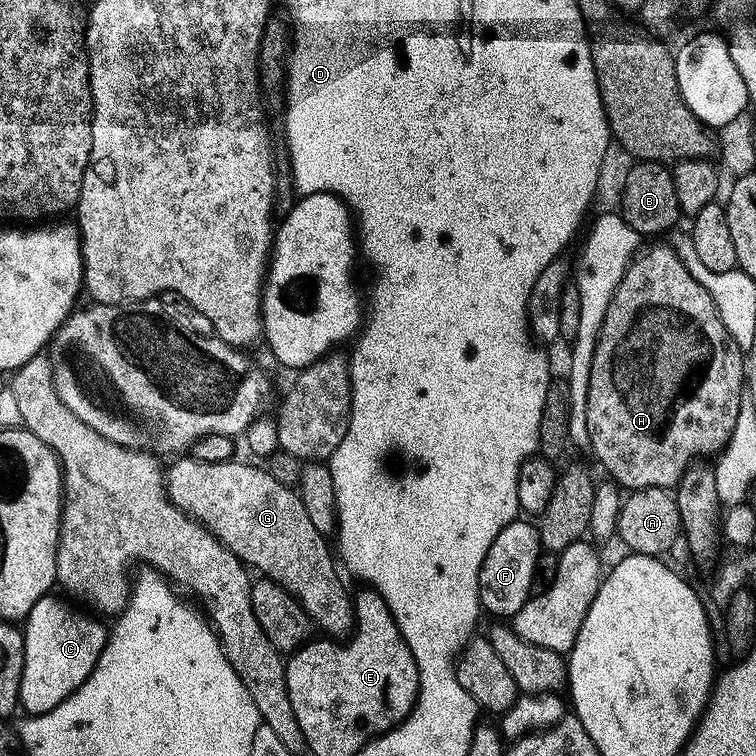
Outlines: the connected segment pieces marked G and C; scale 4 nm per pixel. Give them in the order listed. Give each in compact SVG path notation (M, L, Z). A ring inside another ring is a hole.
M180 456L174 461L176 462L171 467L168 466L165 473L165 491L171 503L176 508L183 508L191 518L215 534L247 567L260 570L259 573L263 577L283 586L303 606L313 625L319 631L321 629L323 635L337 642L347 640L356 626L354 600L344 588L327 537L311 523L299 493L293 487L291 489L286 486L272 473L238 460L202 463L191 456Z
M56 594L43 596L30 610L23 621L24 673L20 683L19 707L25 708L29 717L41 716L58 706L94 670L98 658L110 635L109 629L99 624L95 615L71 608L67 599L59 600ZM84 611L84 612L79 612ZM96 619L96 620L95 620Z

